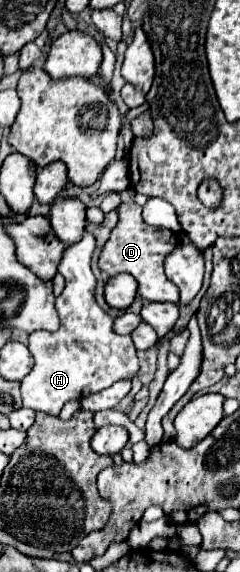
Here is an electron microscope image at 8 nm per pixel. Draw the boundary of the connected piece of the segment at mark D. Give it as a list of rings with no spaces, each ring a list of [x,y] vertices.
[[[122,203],[118,207],[118,223],[106,241],[102,255],[100,255],[100,269],[106,271],[110,277],[118,273],[130,273],[138,281],[138,295],[144,301],[170,301],[178,303],[178,287],[166,277],[164,261],[166,257],[178,247],[178,235],[170,229],[158,229],[144,223],[140,217],[140,205],[136,203]]]

